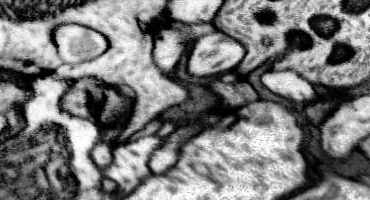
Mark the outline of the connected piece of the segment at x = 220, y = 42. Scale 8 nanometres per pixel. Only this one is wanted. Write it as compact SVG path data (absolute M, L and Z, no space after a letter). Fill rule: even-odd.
M221 31L199 37L189 53L187 71L193 77L217 77L235 69L245 57L245 47Z

